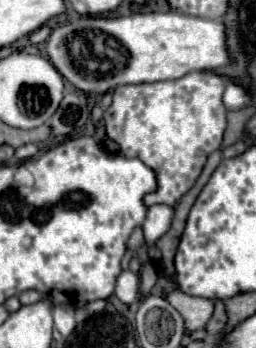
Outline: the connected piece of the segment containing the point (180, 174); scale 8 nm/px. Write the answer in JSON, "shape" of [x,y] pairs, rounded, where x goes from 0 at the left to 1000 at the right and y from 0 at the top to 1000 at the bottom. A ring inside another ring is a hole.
{"shape":[[[742,207],[688,230],[531,241],[531,247],[461,247],[438,270],[438,305],[406,328],[414,385],[438,397],[484,448],[547,454],[617,500],[617,546],[563,569],[570,592],[594,586],[688,586],[781,506],[805,454],[820,437],[852,431],[883,374],[883,310],[867,299],[875,224],[836,207]]]}

